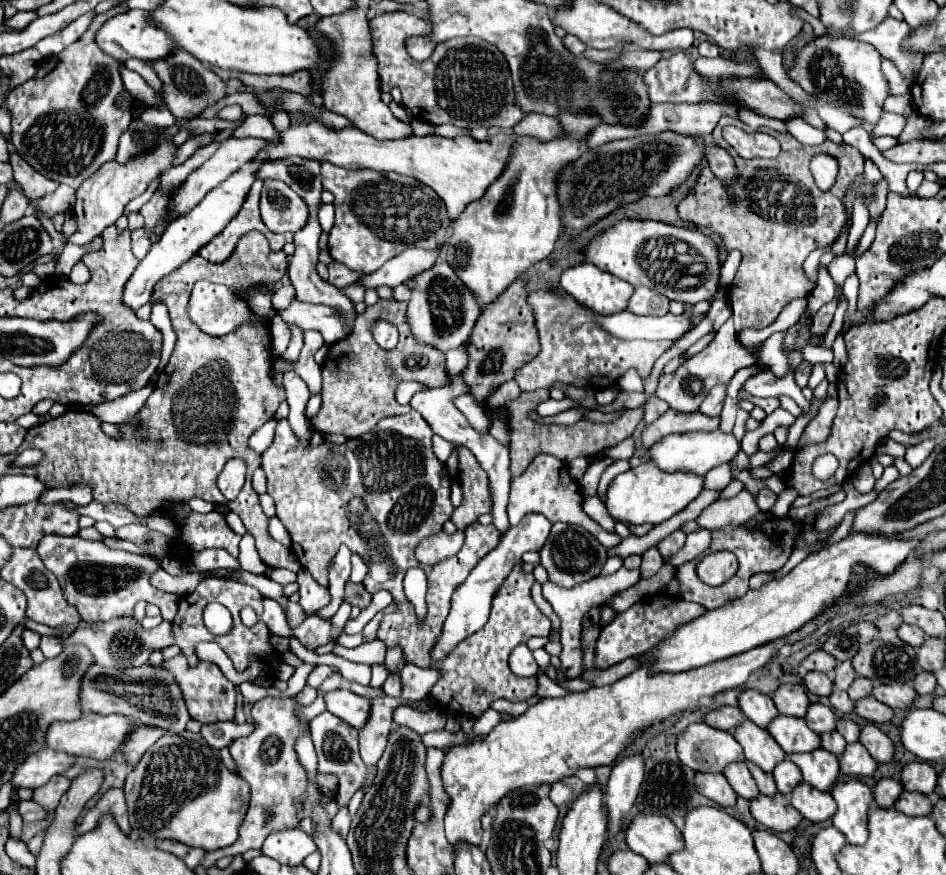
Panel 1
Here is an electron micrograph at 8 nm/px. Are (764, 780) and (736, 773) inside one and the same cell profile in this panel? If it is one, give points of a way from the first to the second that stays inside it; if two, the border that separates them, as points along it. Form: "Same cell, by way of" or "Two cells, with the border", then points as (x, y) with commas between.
Two cells, with the border (746, 762), (746, 765), (748, 766), (750, 773), (752, 774), (753, 780), (756, 780), (757, 788), (760, 790), (761, 794)

